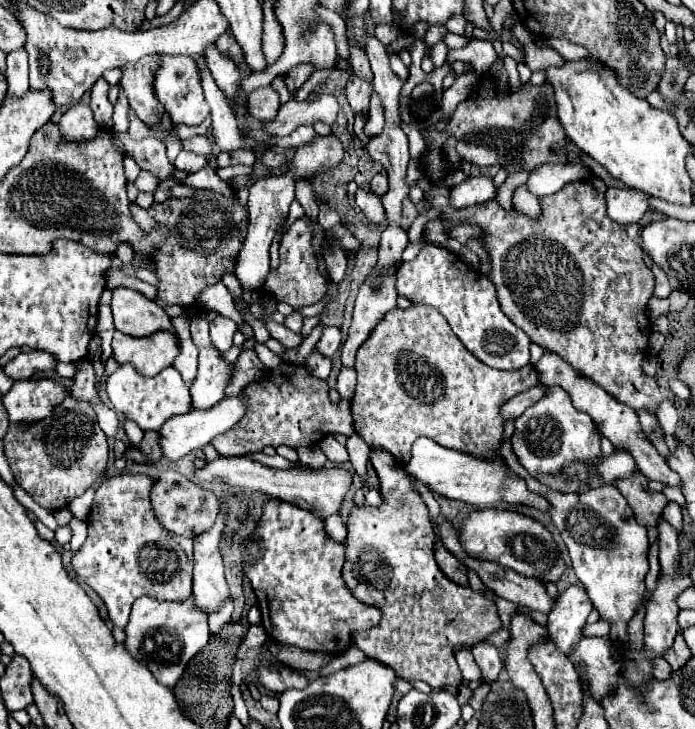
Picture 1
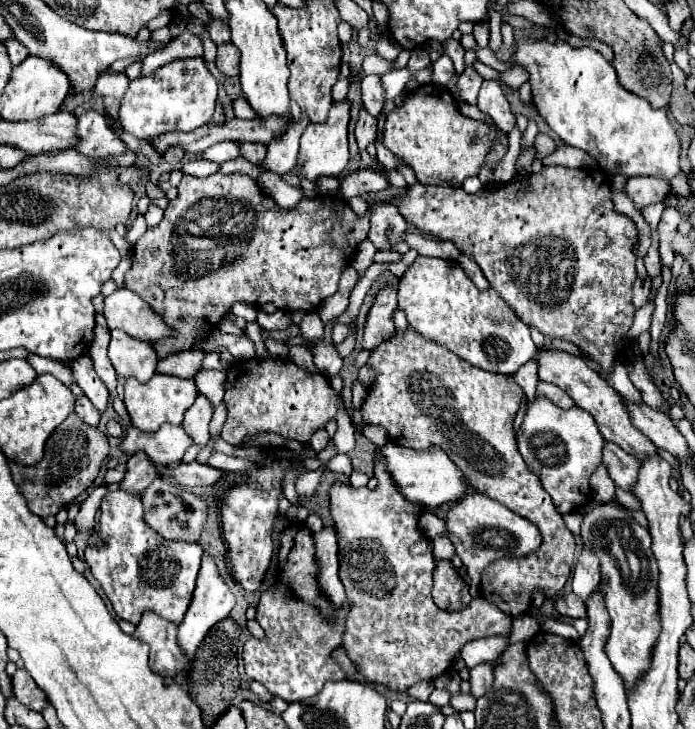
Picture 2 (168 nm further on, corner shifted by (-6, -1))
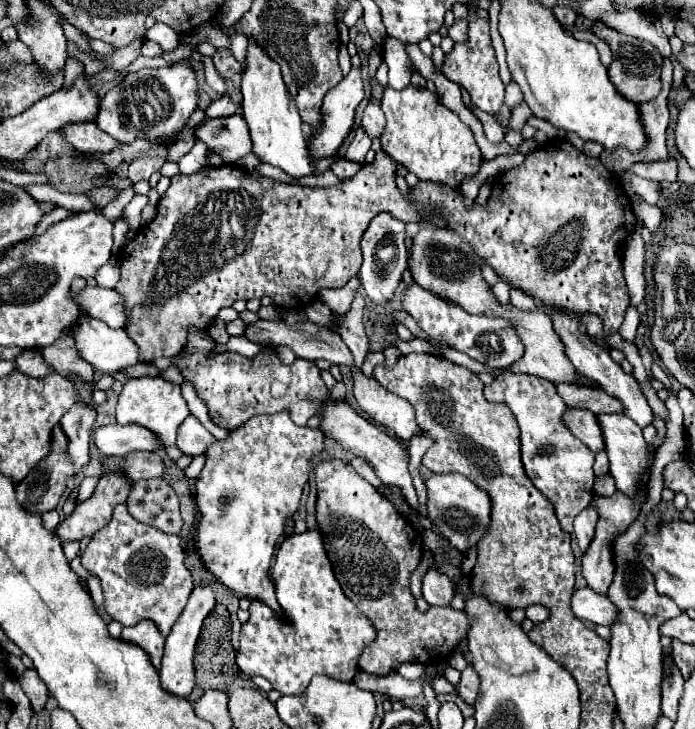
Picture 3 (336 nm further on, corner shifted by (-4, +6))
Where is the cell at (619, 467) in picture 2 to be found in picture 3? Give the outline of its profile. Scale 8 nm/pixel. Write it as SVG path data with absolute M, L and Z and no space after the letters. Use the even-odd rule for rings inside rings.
M568 408L564 414L564 424L568 424L568 430L580 438L594 454L604 450L604 440L602 440L602 430L598 426L596 414L580 408Z

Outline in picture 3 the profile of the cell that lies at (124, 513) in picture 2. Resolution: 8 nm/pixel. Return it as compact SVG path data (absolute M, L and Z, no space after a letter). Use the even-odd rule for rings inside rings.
M118 504L110 524L92 536L82 554L82 566L100 578L104 608L112 620L122 626L136 626L138 620L152 620L162 636L168 636L194 588L192 576L184 566L180 538L138 522L126 512L124 504Z

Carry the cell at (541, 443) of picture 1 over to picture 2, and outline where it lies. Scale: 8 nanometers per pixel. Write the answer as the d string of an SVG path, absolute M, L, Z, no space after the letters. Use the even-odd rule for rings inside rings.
M536 397L526 409L516 441L528 469L540 477L560 513L576 511L592 501L588 479L602 463L602 447L606 443L598 431L598 425L594 423L594 417L580 407L560 409L550 399Z

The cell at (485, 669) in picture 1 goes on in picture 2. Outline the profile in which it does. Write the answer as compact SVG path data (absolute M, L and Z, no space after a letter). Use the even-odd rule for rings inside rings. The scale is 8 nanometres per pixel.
M480 663L470 669L470 685L474 697L486 695L486 691L490 691L494 685L494 663Z

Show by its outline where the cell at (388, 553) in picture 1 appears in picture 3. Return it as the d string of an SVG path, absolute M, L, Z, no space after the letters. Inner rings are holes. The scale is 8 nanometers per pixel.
M322 460L314 468L318 498L316 498L316 522L324 540L326 554L332 562L332 570L336 580L340 582L344 594L374 622L378 636L376 640L364 648L358 666L368 674L382 676L386 674L394 662L416 660L422 664L438 664L452 654L452 648L466 636L470 622L464 612L452 610L450 606L432 606L426 614L420 614L414 606L414 598L410 594L410 572L418 566L422 556L422 540L420 532L412 528L412 524L402 518L396 508L364 478L356 474L350 464L342 460Z

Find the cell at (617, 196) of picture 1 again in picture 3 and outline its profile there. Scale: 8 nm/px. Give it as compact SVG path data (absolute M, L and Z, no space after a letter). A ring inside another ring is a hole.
M670 156L666 160L658 160L658 162L636 162L630 168L634 174L646 178L646 180L654 180L654 182L674 182L676 174L678 174L678 164L676 160Z

